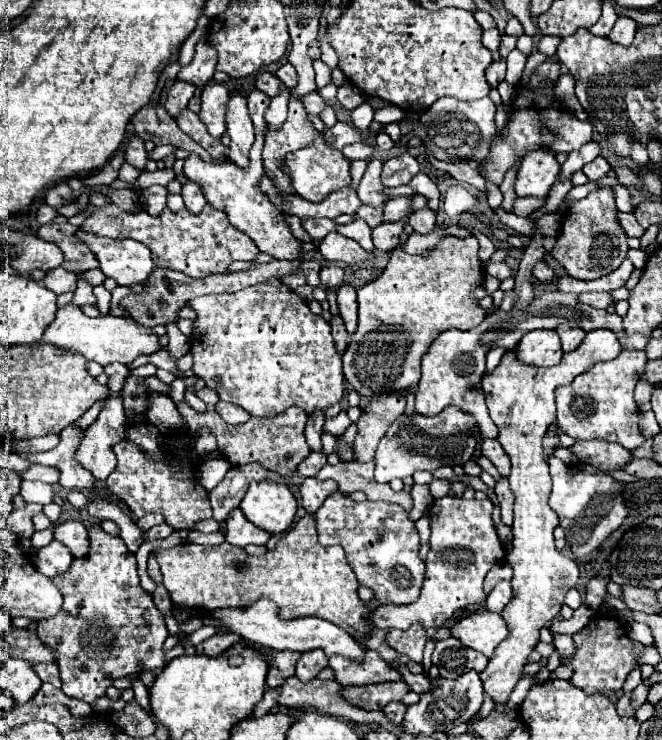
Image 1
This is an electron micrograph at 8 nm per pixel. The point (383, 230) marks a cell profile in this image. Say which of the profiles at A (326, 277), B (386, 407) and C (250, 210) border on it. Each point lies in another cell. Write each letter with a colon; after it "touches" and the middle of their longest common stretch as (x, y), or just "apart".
A: apart
B: apart
C: apart

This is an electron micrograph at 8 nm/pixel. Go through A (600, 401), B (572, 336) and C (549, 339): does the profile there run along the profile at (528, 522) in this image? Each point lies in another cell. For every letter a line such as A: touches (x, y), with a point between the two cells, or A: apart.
A: touches (576, 376)
B: touches (577, 346)
C: touches (538, 366)

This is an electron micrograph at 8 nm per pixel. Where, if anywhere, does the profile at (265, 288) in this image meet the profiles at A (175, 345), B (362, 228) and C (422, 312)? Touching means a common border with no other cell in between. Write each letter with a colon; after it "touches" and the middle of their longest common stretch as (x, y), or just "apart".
A: touches (189, 345)
B: apart
C: touches (341, 368)

